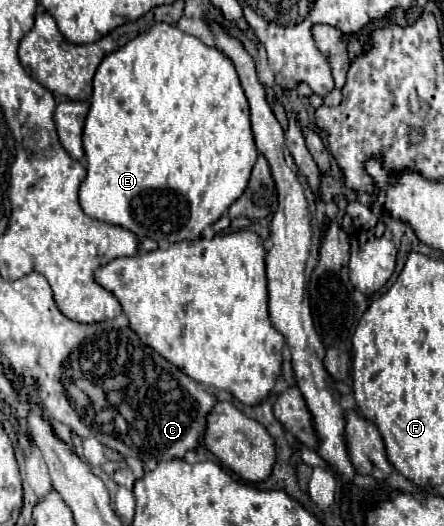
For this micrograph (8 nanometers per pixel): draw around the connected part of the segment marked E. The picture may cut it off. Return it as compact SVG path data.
M154 24L150 30L138 34L126 46L114 50L112 54L108 54L102 60L102 64L98 66L96 76L94 76L92 104L90 104L90 112L88 112L88 118L84 124L84 152L88 158L88 166L86 166L88 174L86 174L84 182L80 184L80 192L78 192L82 210L96 220L122 226L122 228L134 232L138 238L152 238L158 244L198 240L202 230L206 226L212 226L230 208L230 204L236 202L236 198L240 198L240 194L244 192L244 188L248 184L252 166L258 158L252 128L250 128L248 102L246 102L244 90L240 86L240 80L238 80L238 74L236 74L232 62L220 50L206 46L196 36L190 36L170 24Z

